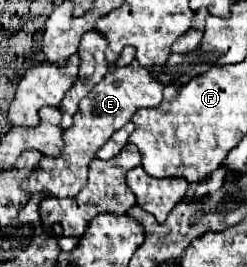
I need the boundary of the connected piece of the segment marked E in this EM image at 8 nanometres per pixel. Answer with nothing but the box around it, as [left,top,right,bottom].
[22,66,164,198]

